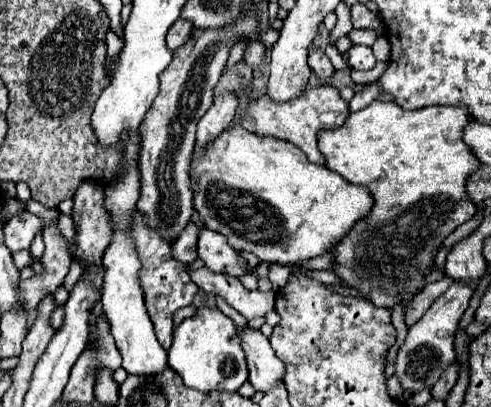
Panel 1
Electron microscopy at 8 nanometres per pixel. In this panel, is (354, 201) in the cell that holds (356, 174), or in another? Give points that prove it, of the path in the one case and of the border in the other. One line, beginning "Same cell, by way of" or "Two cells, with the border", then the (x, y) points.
Two cells, with the border (324, 165), (329, 170), (340, 174), (347, 182), (365, 187), (369, 190), (373, 201), (373, 207), (370, 209), (369, 215), (359, 220), (342, 239)

